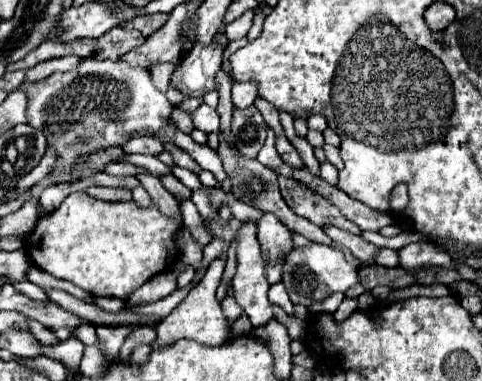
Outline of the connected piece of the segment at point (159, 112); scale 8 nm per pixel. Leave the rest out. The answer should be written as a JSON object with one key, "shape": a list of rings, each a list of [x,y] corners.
{"shape":[[[80,59],[78,67],[72,71],[52,73],[48,79],[36,83],[22,83],[18,89],[28,91],[28,125],[40,129],[48,139],[48,147],[56,153],[56,165],[46,175],[50,185],[74,181],[74,167],[82,157],[110,147],[122,147],[138,133],[156,135],[162,143],[174,143],[188,151],[202,169],[210,171],[218,183],[226,179],[218,153],[206,145],[194,143],[190,135],[178,131],[170,123],[174,107],[168,103],[166,95],[154,87],[148,71],[140,67],[134,69],[122,61]]]}

